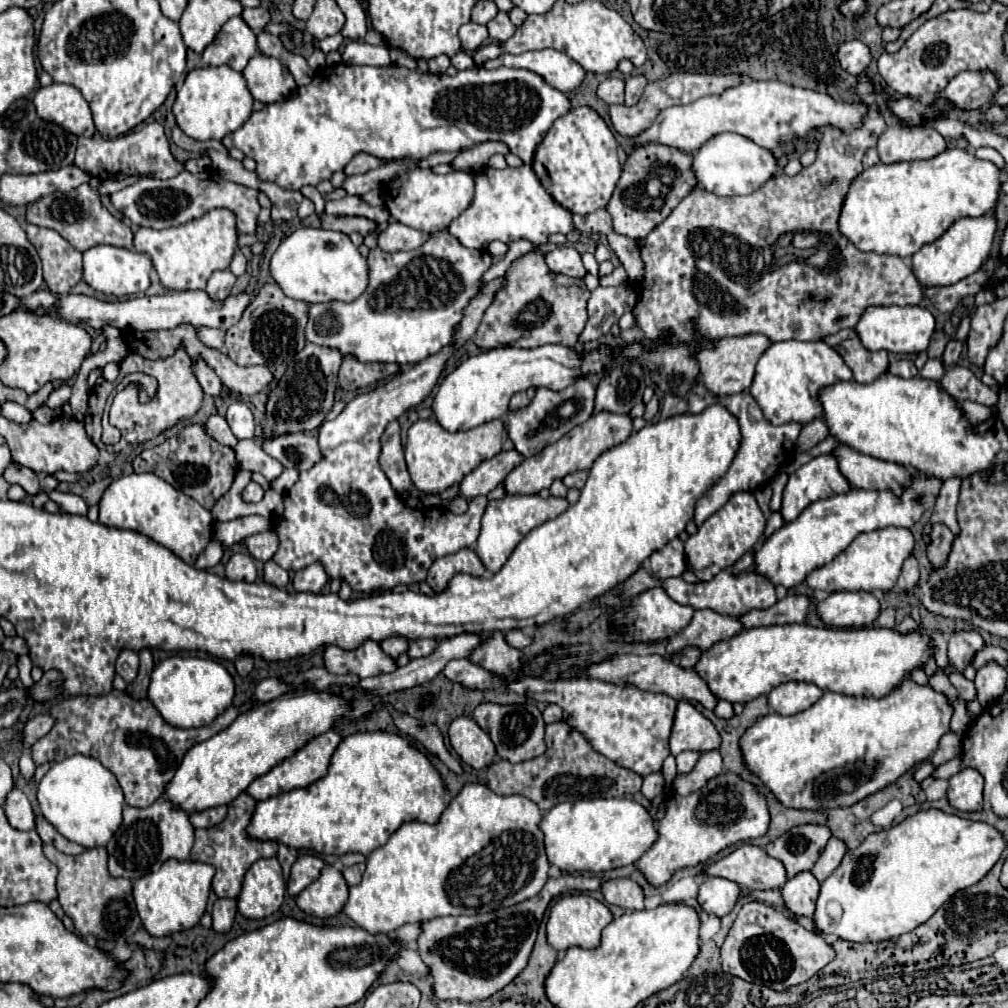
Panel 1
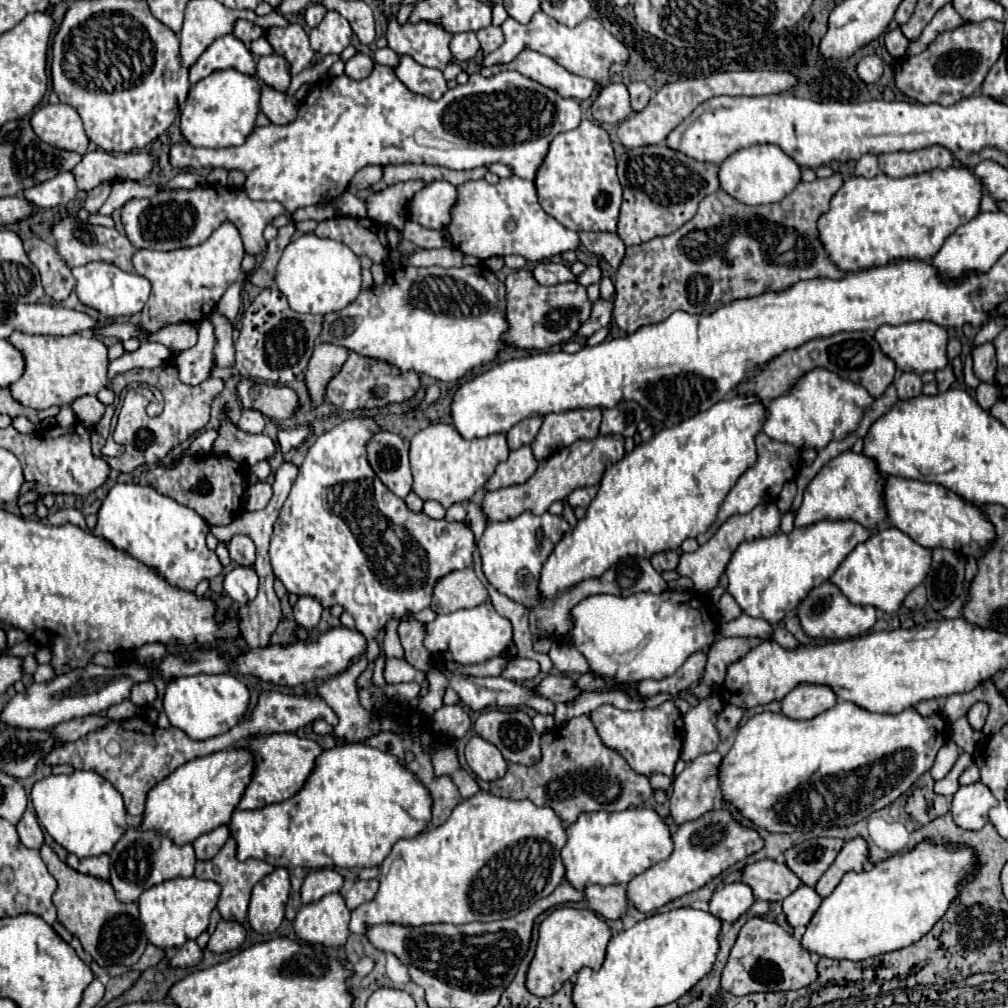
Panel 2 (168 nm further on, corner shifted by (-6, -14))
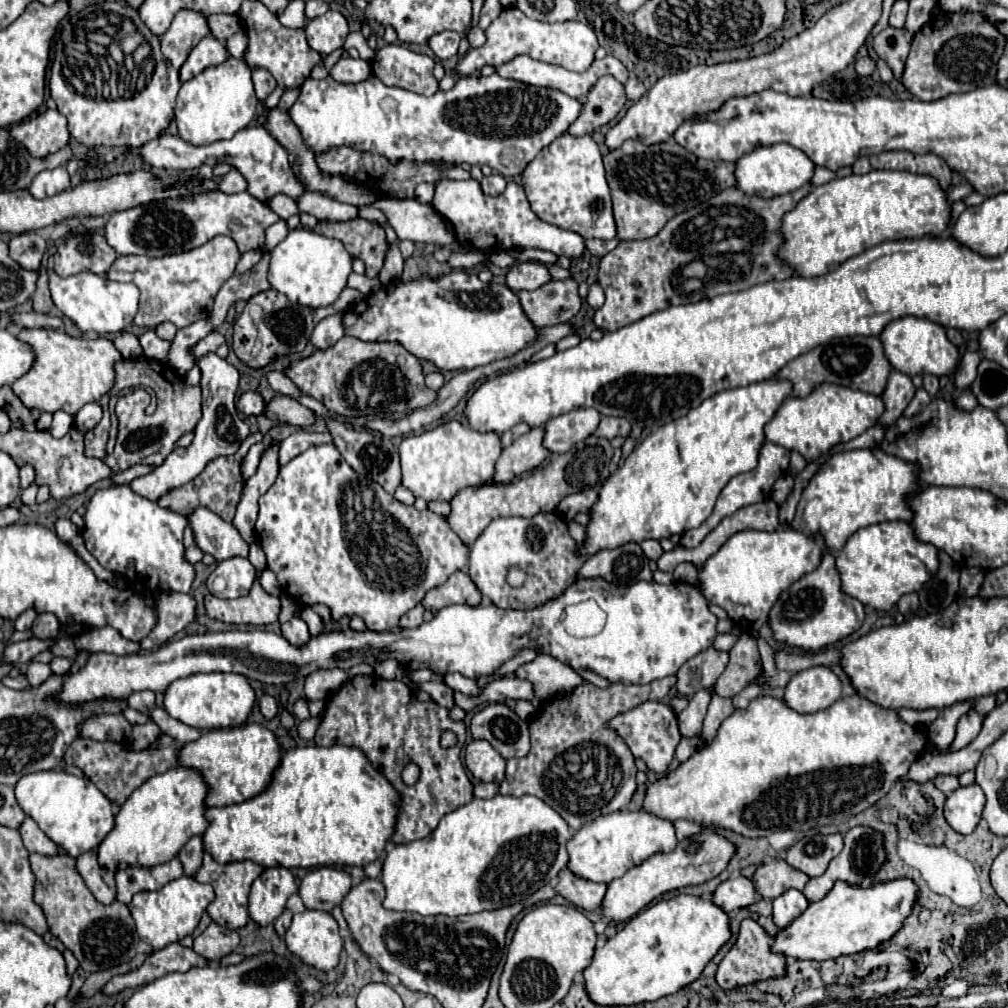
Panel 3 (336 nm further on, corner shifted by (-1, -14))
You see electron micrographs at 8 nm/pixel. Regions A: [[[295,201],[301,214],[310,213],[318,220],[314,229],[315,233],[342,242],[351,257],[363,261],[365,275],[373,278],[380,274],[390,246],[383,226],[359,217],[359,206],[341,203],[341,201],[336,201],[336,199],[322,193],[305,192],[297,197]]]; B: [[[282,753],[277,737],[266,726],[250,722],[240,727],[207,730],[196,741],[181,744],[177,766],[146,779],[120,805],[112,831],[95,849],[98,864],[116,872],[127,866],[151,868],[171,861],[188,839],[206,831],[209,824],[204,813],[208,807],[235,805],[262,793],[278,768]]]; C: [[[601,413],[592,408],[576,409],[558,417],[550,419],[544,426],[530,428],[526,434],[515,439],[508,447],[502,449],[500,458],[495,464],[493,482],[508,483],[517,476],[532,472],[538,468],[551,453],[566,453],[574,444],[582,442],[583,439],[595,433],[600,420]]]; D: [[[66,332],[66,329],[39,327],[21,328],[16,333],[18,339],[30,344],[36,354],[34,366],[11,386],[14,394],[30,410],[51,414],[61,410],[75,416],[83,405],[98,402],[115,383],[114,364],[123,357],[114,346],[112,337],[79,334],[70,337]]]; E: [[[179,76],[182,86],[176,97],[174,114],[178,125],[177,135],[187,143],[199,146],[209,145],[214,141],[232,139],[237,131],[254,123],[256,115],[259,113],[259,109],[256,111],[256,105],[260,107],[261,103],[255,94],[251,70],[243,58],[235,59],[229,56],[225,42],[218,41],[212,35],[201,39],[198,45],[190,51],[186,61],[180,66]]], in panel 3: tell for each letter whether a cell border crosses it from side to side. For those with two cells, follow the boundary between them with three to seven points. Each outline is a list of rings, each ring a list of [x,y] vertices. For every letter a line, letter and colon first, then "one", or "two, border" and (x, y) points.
A: two, border (358, 217), (349, 220), (320, 220), (318, 222)
B: two, border (177, 766), (193, 768), (199, 774), (205, 785), (204, 804), (206, 808)
C: two, border (544, 426), (542, 444), (551, 452)
D: one
E: two, border (229, 56), (218, 64), (207, 66), (182, 83)

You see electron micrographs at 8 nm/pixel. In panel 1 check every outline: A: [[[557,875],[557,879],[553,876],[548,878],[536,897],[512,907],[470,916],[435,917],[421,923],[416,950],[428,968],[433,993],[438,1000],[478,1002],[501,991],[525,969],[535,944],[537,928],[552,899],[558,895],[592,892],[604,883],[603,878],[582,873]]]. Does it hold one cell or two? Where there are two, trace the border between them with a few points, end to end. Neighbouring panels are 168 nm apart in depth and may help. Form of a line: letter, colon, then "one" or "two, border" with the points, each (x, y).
A: one

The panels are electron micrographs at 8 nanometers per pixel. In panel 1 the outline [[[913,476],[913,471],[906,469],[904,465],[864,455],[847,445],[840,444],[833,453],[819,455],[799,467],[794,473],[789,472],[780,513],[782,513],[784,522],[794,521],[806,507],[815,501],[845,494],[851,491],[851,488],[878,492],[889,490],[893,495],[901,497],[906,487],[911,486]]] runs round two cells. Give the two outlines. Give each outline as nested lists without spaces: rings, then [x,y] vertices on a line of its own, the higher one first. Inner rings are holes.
[[[840,444],[833,452],[839,462],[839,469],[851,483],[852,488],[872,491],[892,491],[901,497],[906,487],[911,486],[913,471],[904,465],[883,461],[870,455],[864,455]]]
[[[834,453],[819,455],[809,463],[799,467],[797,471],[789,472],[787,485],[783,491],[780,513],[784,522],[791,522],[797,519],[806,507],[824,498],[836,497],[851,491],[852,485],[839,469],[839,462]]]

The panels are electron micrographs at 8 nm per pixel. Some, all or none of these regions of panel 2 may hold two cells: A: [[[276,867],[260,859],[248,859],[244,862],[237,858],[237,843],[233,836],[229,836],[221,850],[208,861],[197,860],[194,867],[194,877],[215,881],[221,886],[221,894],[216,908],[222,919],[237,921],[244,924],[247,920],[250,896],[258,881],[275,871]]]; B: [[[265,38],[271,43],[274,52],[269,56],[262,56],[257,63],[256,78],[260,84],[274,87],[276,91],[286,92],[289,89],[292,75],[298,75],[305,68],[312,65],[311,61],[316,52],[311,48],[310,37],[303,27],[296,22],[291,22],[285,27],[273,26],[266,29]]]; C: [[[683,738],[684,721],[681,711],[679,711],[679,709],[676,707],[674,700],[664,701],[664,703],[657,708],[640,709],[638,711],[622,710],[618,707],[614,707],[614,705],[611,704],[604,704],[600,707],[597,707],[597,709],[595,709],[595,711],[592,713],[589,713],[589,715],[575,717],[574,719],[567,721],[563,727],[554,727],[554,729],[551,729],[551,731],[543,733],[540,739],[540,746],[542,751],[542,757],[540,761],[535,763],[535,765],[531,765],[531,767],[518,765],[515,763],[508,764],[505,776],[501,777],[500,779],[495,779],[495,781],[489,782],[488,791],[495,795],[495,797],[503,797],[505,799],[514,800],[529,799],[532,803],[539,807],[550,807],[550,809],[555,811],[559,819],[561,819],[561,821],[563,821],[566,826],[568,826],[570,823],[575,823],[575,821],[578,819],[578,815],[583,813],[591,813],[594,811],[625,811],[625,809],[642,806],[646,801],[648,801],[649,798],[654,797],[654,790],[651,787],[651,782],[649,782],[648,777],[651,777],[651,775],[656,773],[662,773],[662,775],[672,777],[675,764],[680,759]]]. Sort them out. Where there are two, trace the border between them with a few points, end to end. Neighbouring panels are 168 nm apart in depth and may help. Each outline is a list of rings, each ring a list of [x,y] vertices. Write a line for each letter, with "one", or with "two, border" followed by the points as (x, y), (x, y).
A: one
B: two, border (274, 51), (286, 60), (292, 74)
C: two, border (589, 715), (598, 737), (608, 747), (613, 748), (638, 774), (647, 777)

